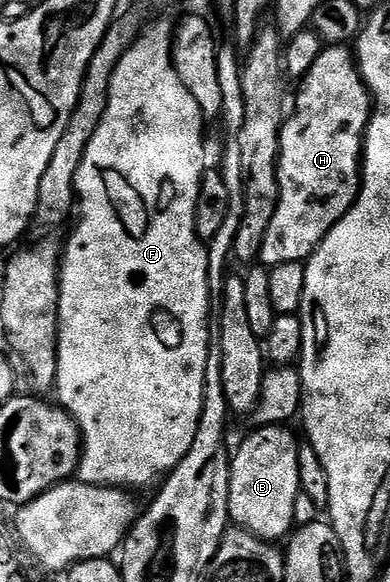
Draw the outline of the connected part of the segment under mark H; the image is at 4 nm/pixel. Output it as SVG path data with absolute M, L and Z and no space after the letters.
M326 45L299 86L297 107L292 107L281 127L279 200L259 255L260 265L266 268L308 260L327 232L352 208L361 190L363 139L373 99L361 79L354 51L348 45Z

